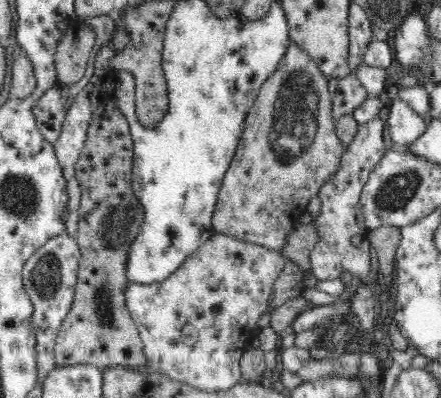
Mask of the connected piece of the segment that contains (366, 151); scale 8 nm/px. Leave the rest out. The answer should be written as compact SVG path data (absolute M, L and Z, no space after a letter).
M379 117L358 125L355 138L346 146L345 152L341 156L339 170L317 192L321 200L320 215L316 219L312 219L312 222L319 231L319 242L311 250L309 270L319 281L339 279L341 272L349 272L352 276L364 279L371 272L371 256L368 246L355 246L351 243L351 237L365 236L369 232L363 220L359 198L361 198L363 186L365 186L373 167L387 150L383 134L385 134L385 123Z

